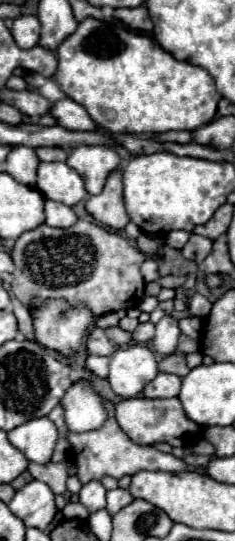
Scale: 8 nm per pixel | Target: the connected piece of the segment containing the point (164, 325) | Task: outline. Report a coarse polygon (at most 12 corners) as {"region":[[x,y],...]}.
{"region":[[163,316],[157,324],[153,348],[169,356],[177,348],[179,322]]}

